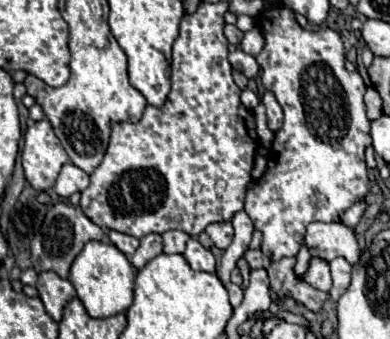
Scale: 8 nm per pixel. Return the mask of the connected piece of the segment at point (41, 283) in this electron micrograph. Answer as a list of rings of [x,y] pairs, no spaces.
[[[54,272],[38,274],[36,288],[38,288],[40,300],[44,302],[46,314],[50,314],[50,318],[54,322],[58,322],[58,318],[62,318],[62,310],[66,308],[66,302],[70,302],[70,298],[76,296],[70,280],[58,278]]]

